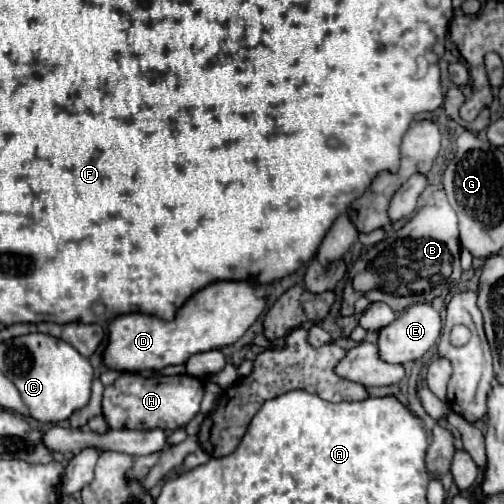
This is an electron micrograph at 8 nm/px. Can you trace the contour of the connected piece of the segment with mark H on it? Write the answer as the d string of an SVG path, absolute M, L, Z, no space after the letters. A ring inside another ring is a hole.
M122 373L112 385L104 389L102 409L106 423L112 429L162 429L174 431L184 427L198 411L204 395L204 383L190 375L174 377L140 377L132 373Z

